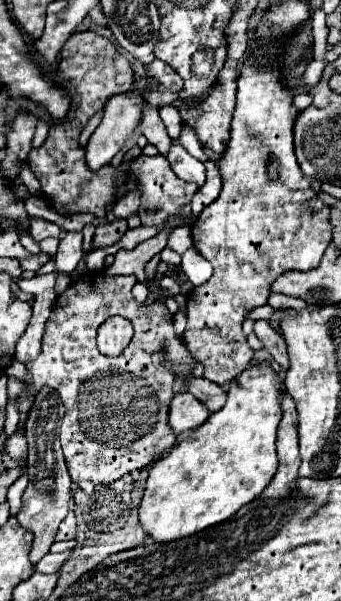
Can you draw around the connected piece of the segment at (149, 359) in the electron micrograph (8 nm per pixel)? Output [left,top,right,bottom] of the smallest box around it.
[18,276,194,494]

